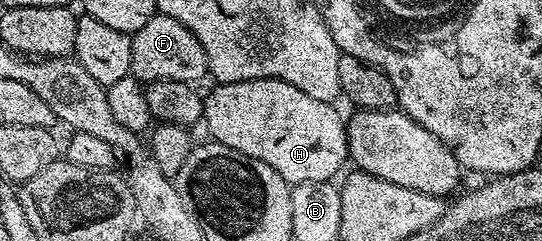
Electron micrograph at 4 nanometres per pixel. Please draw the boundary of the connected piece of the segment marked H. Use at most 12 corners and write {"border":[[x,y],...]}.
{"border":[[284,80],[216,83],[214,143],[290,185],[348,163],[335,104]]}

